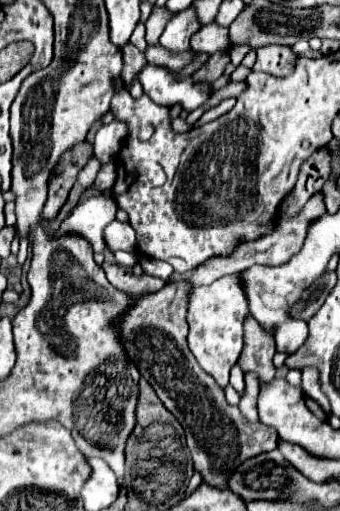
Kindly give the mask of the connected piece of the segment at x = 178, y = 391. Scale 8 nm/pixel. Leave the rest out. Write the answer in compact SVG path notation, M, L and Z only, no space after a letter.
M166 285L158 293L146 295L140 301L136 301L136 305L120 319L120 337L126 347L126 353L138 365L140 375L154 387L154 391L160 397L160 401L164 403L164 407L182 423L184 433L186 433L186 445L194 459L194 467L202 473L206 483L210 483L212 487L226 489L226 475L230 475L230 471L234 471L234 467L238 467L238 463L244 463L246 459L250 459L258 453L278 449L278 435L276 435L274 427L268 427L264 423L250 423L240 413L238 407L228 405L224 399L224 389L218 387L218 383L214 383L214 379L210 375L206 375L202 371L202 367L198 367L198 361L190 353L188 341L186 341L186 335L188 335L188 327L186 327L188 289L190 287Z

